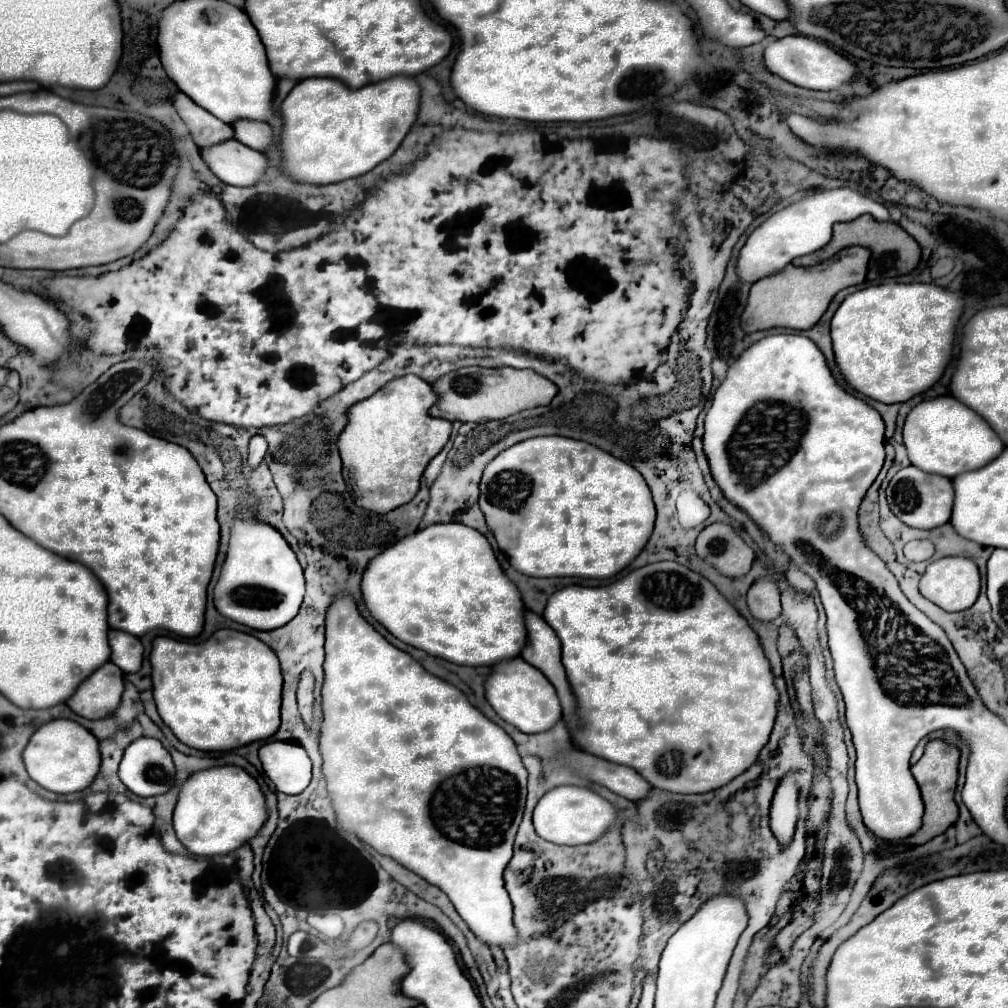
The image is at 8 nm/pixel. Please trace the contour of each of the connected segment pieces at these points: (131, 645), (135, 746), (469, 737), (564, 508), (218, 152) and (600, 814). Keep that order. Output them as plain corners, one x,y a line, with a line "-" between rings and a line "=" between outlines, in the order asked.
110,630
108,642
110,642
110,650
112,650
110,662
118,664
118,668
122,668
124,674
140,670
144,648
136,636
130,636
130,634
118,632
118,630
=
138,738
126,746
118,776
138,796
158,796
174,784
174,764
156,738
=
338,596
326,614
326,662
324,662
324,686
322,686
322,728
320,728
320,754
322,754
322,774
326,780
326,790
336,812
338,826
372,846
378,854
388,856
418,874
426,882
438,886
448,894
456,912
472,928
472,932
490,946
508,946
516,942
516,928
512,924
512,902
504,888
502,872
512,858
512,846
516,830
522,822
524,802
526,802
526,768
520,760
514,740
494,722
490,722
480,710
476,710
468,698
452,684
428,674
410,654
394,648
384,636
380,636
358,612
354,600
348,596
=
536,436
500,452
480,480
480,510
512,568
526,576
610,578
624,570
648,542
656,508
646,480
624,460
564,436
=
234,138
200,148
200,154
214,176
232,186
252,186
266,170
266,156
=
558,786
550,790
546,796
542,796
542,800
538,802
534,810
534,828
538,836
554,844
564,844
564,846
590,844
596,842
616,822
616,814
618,810
590,788

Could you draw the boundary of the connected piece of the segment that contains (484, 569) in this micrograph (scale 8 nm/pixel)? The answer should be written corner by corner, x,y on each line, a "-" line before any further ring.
460,522
426,526
382,550
366,566
360,590
372,618
392,636
452,664
492,666
518,656
526,640
526,628
522,624
524,604
518,588
502,572
488,540
478,530

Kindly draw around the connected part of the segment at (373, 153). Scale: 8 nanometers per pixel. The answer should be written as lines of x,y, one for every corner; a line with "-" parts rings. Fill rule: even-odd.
410,76
366,84
360,90
346,88
334,78
310,78
298,82
280,104
280,168
294,182
334,184
362,176
390,158
418,114
420,86

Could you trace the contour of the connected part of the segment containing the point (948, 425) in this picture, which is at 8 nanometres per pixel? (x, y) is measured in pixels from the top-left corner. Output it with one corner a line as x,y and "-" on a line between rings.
938,396
920,402
910,410
904,422
904,444
908,448
908,458
914,466
930,472
954,478
960,472
982,468
1002,452
1004,444
974,410
966,408
952,396

